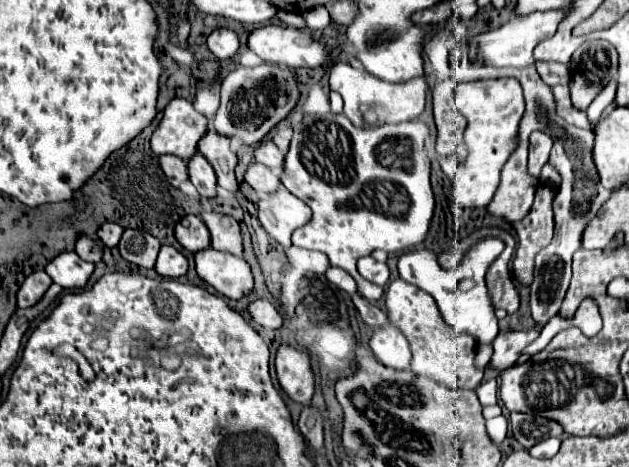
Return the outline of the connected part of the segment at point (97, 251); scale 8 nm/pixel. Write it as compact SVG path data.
M82 236L76 242L76 252L80 258L84 258L86 262L92 262L92 264L102 260L102 244L92 240L92 238L86 238L86 236Z

